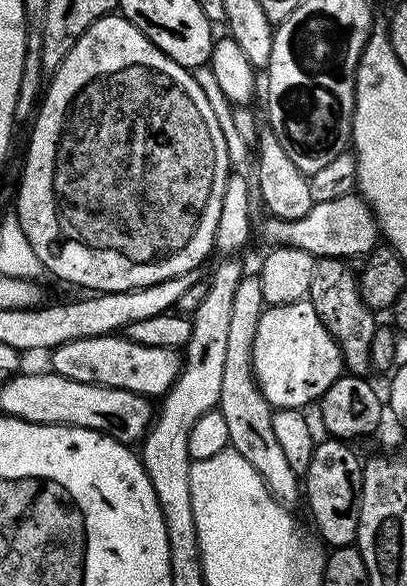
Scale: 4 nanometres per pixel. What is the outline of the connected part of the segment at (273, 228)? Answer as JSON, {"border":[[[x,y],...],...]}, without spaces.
{"border":[[[357,194],[314,203],[312,210],[298,220],[279,220],[270,216],[265,220],[262,228],[260,225],[259,234],[261,230],[266,245],[286,244],[292,248],[307,250],[307,254],[315,258],[365,258],[379,244],[377,217],[374,216],[373,209]]]}

